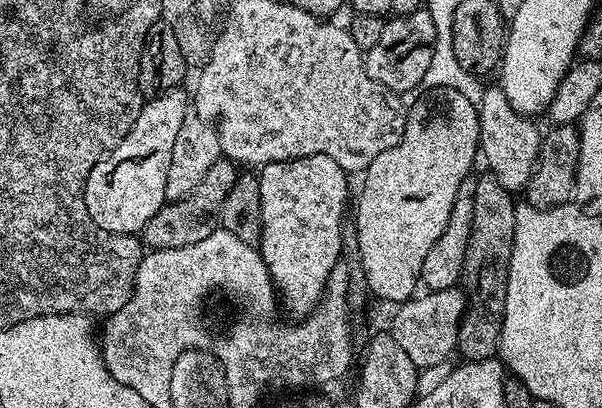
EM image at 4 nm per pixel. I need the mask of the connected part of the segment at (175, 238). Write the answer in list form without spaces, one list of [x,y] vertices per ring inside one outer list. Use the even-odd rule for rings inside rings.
[[[221,158],[213,166],[209,166],[209,174],[201,178],[201,183],[197,186],[197,190],[193,190],[193,194],[164,203],[163,208],[157,210],[153,218],[149,218],[141,233],[144,245],[151,250],[161,248],[173,250],[181,246],[193,246],[193,242],[209,238],[209,234],[213,234],[217,227],[215,219],[219,215],[219,207],[225,202],[225,194],[233,190],[236,175],[236,165],[226,158]]]

